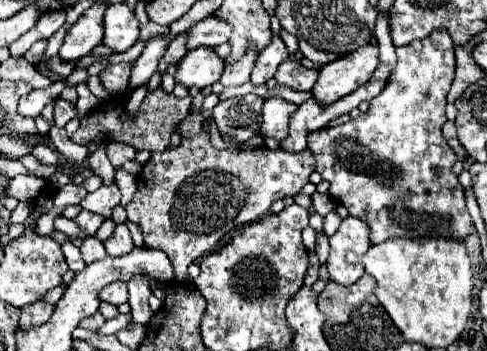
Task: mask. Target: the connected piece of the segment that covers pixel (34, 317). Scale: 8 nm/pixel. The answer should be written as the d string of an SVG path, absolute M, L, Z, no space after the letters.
M34 302L30 306L24 306L22 316L20 316L20 328L46 324L50 320L52 312L54 312L54 306L46 304L46 302Z

